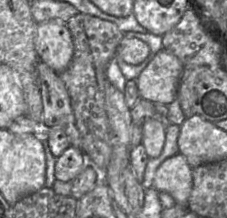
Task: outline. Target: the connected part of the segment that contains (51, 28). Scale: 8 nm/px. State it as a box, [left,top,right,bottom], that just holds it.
[35,20,74,73]

